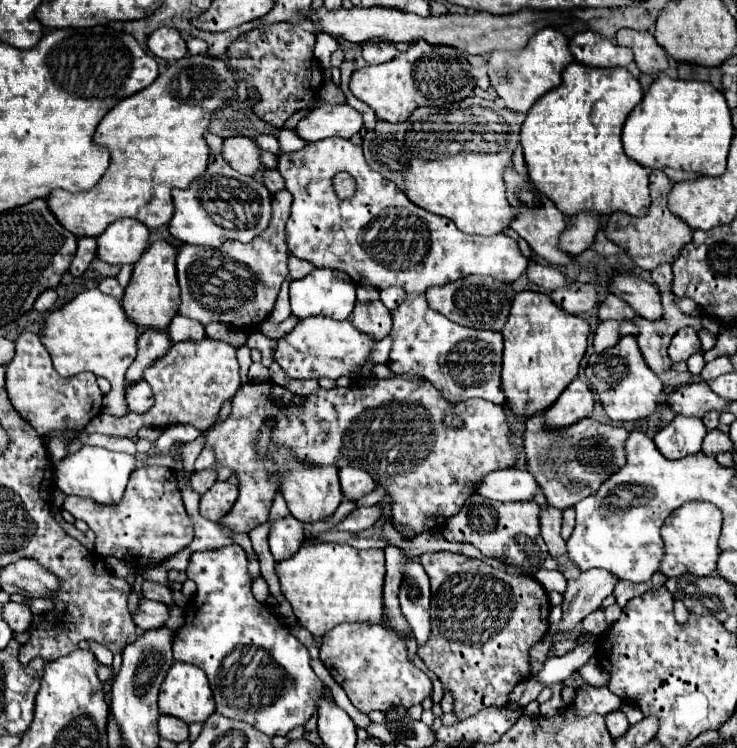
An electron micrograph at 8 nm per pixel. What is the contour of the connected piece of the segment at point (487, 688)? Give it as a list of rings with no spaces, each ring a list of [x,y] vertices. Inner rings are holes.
[[[432,552],[422,554],[418,560],[424,566],[432,586],[432,632],[426,644],[418,646],[418,656],[428,670],[440,678],[442,686],[454,694],[454,714],[460,720],[474,716],[486,706],[506,706],[508,694],[514,690],[514,686],[530,678],[530,648],[548,632],[550,600],[546,590],[532,576],[510,574],[464,554]]]

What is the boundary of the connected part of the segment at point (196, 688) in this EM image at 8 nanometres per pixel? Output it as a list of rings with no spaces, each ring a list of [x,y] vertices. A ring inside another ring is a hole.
[[[174,662],[174,666],[184,666],[184,680],[178,682],[178,678],[168,678],[170,680],[168,682],[168,704],[162,702],[160,712],[166,716],[180,718],[186,724],[204,722],[214,712],[214,698],[212,698],[212,690],[208,686],[206,674],[192,664]],[[178,686],[182,688],[182,706],[178,698],[174,698],[174,696],[180,696],[176,694]]]

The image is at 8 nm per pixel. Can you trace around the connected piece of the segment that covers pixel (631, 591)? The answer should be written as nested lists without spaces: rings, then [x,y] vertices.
[[[656,572],[656,574],[652,576],[652,580],[642,582],[642,584],[632,584],[632,582],[620,580],[620,582],[616,584],[616,588],[614,588],[614,598],[616,598],[618,606],[624,608],[630,598],[640,596],[642,592],[648,592],[648,590],[652,590],[652,588],[656,588],[656,586],[664,586],[664,582],[666,582],[666,578],[660,576],[660,572]]]

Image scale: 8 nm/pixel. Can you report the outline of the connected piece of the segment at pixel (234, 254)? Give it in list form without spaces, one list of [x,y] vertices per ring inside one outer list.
[[[280,190],[272,196],[272,218],[268,228],[252,242],[242,244],[228,240],[218,250],[182,244],[176,256],[176,274],[182,290],[180,314],[202,322],[224,322],[236,328],[246,328],[254,322],[254,328],[270,316],[280,284],[288,276],[288,247],[285,226],[290,218],[292,196],[288,190]]]

